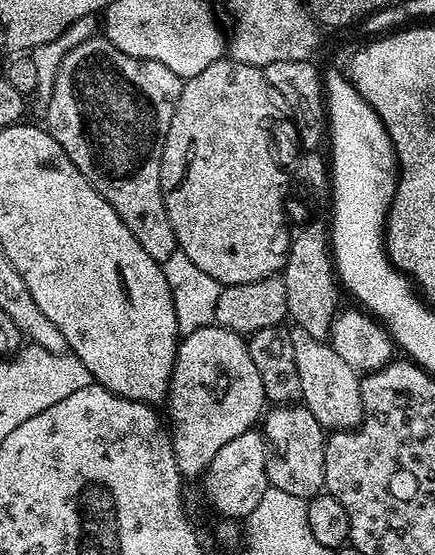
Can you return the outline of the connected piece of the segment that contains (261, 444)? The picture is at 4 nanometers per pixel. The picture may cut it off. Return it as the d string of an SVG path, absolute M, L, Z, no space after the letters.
M252 428L245 431L237 440L229 440L217 456L209 464L209 468L202 475L203 490L207 493L207 498L211 501L211 506L217 513L223 514L227 520L245 520L253 508L257 508L257 503L261 501L261 496L265 496L268 488L267 480L267 455L269 447L266 438L258 429Z

